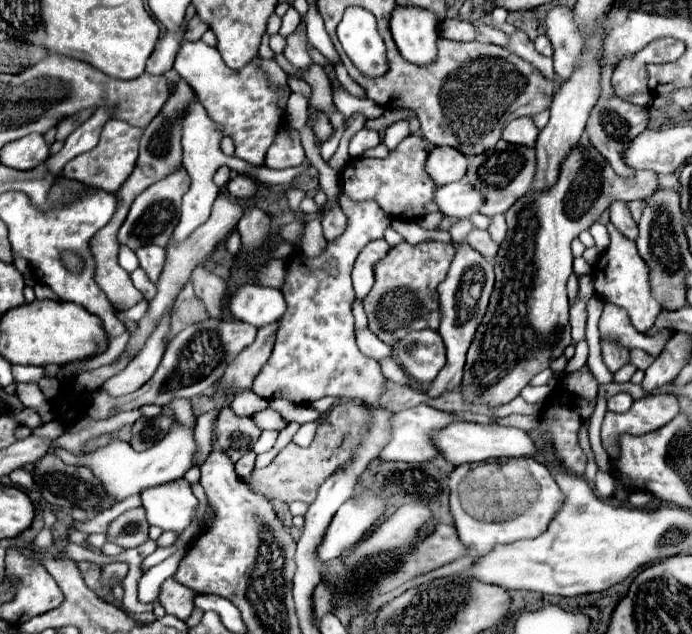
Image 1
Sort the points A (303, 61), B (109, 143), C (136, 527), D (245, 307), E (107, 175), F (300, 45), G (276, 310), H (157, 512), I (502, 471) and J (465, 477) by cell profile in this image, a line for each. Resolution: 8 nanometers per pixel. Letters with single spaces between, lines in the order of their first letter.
A F
B E
C
D G
H
I J

